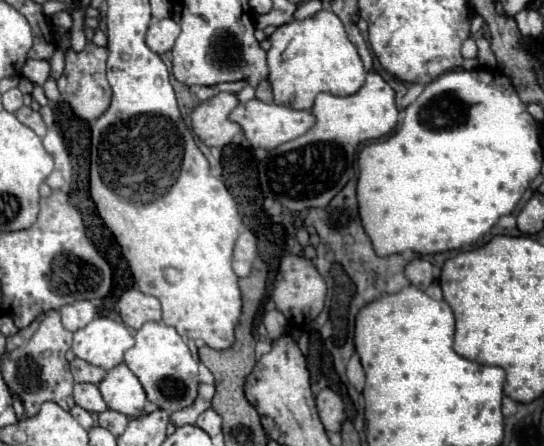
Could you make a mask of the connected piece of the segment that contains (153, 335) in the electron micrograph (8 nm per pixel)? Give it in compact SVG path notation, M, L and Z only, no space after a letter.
M146 322L134 338L136 344L124 354L124 364L140 380L148 400L166 412L192 406L198 396L198 362L192 358L182 336L162 322Z

